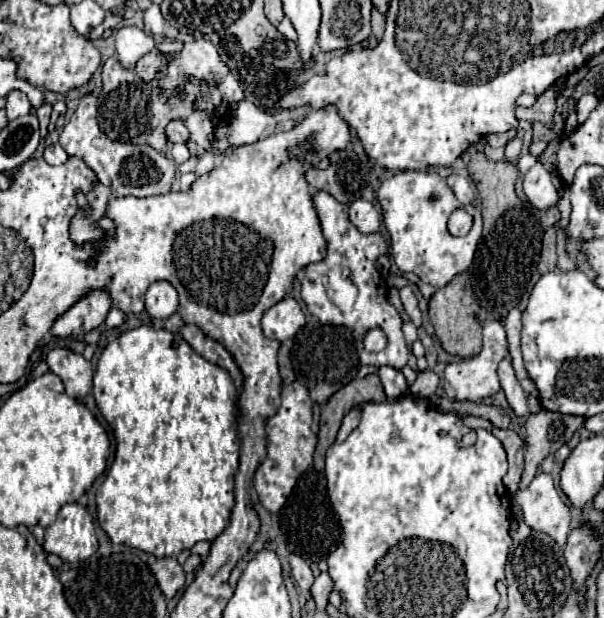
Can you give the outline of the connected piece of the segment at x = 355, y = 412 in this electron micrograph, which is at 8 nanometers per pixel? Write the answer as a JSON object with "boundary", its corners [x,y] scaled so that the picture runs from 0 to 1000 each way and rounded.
{"boundary":[[[584,660],[581,667],[571,670],[571,676],[568,676],[568,696],[561,696],[561,702],[558,702],[558,715],[568,715],[591,693],[594,676],[598,676],[598,663],[594,660]]]}

